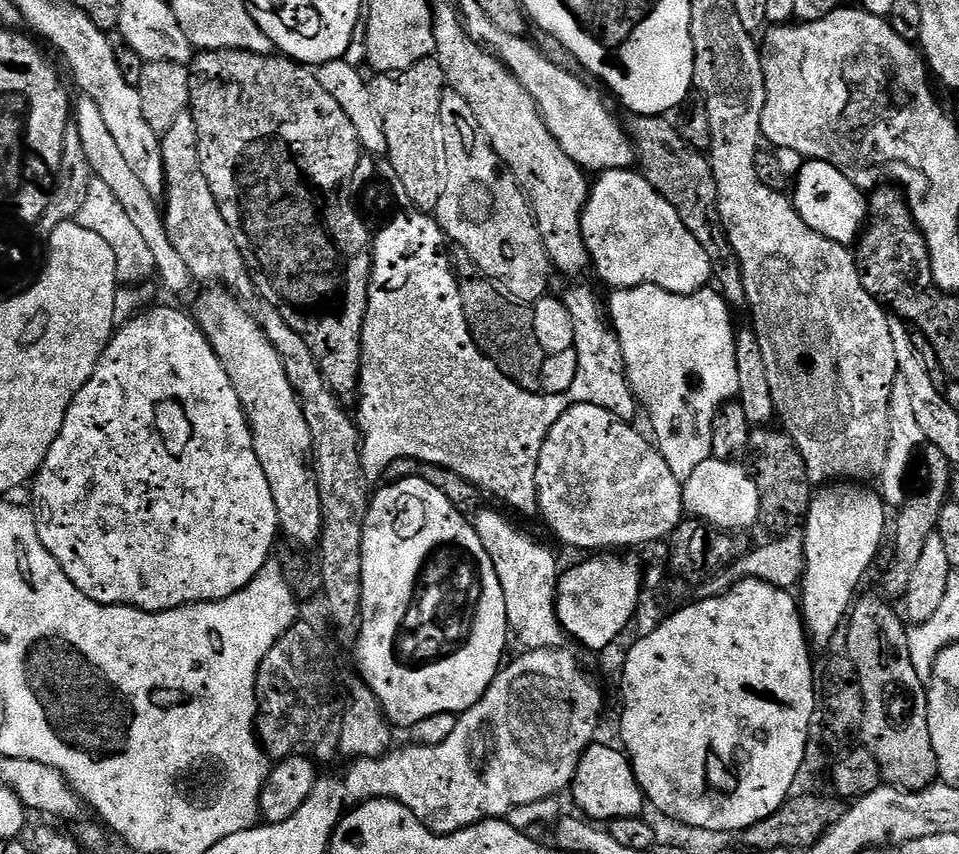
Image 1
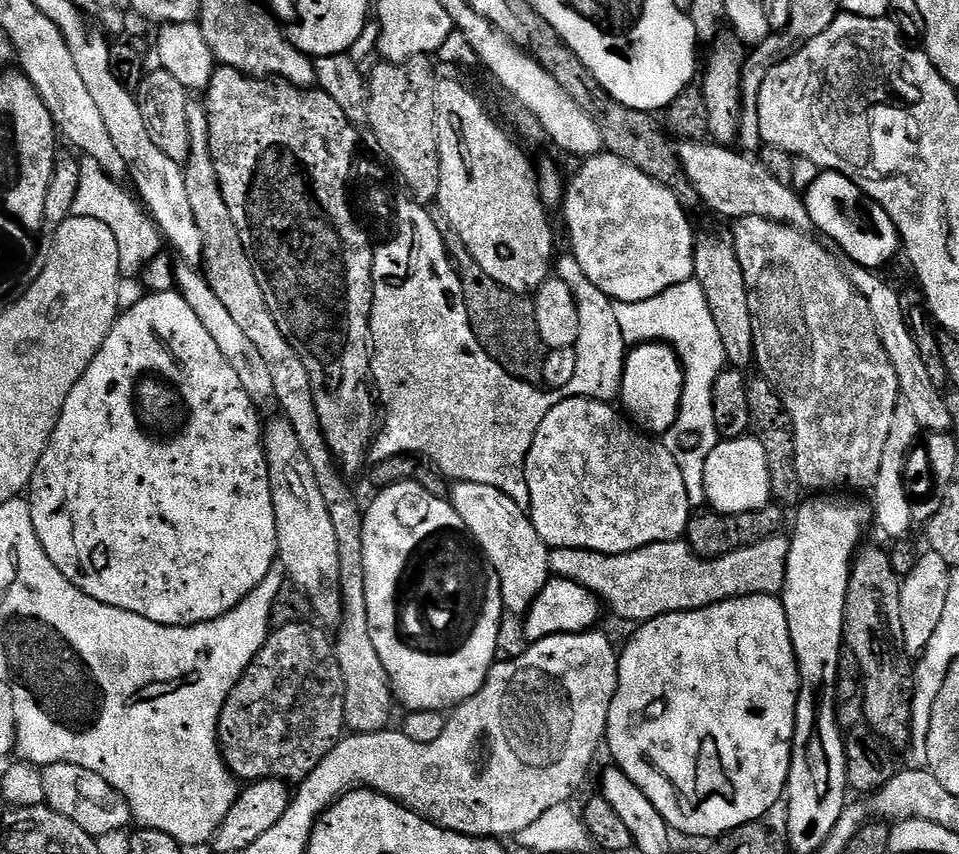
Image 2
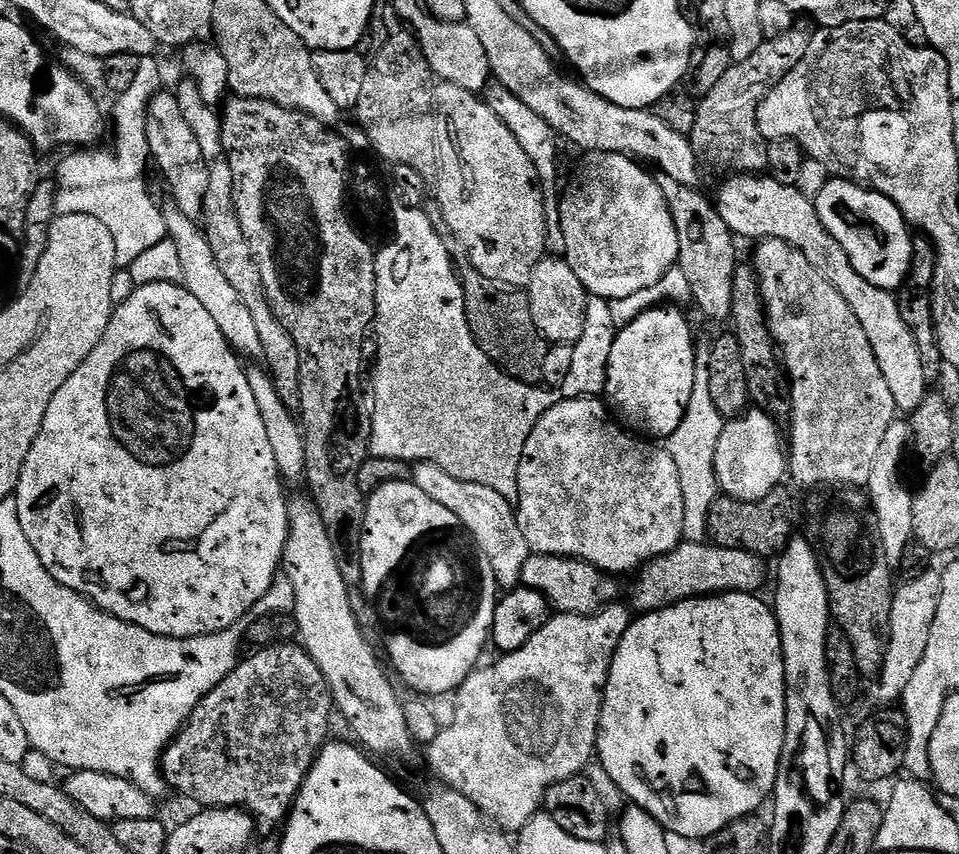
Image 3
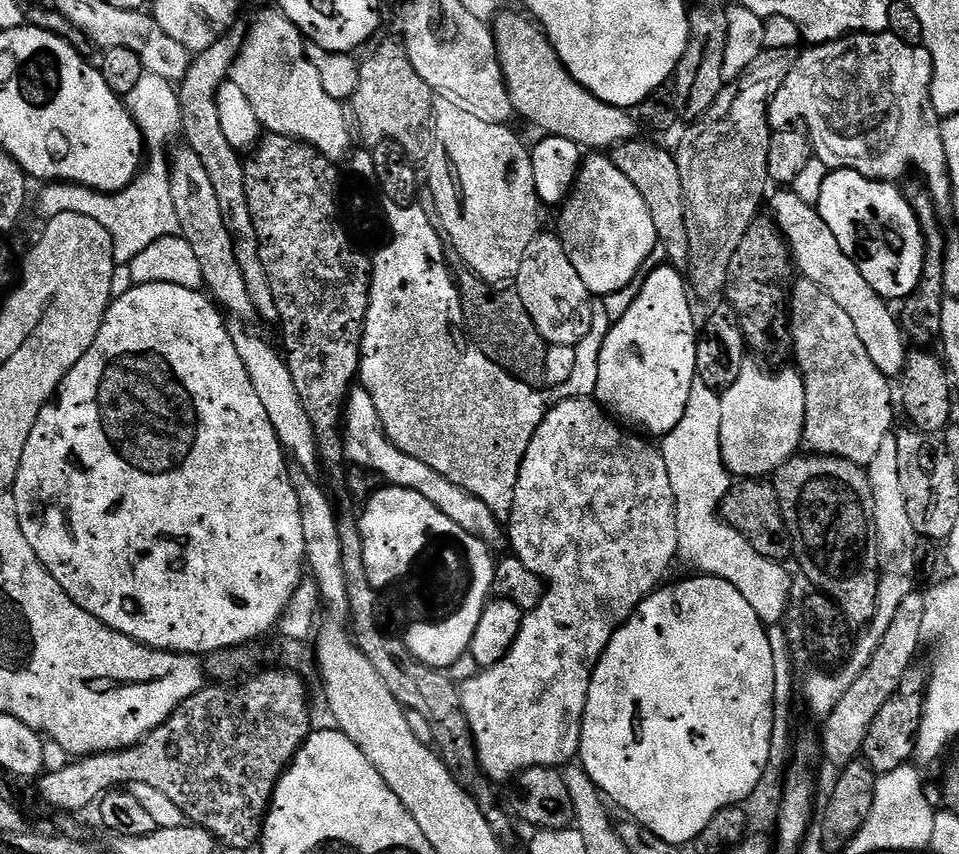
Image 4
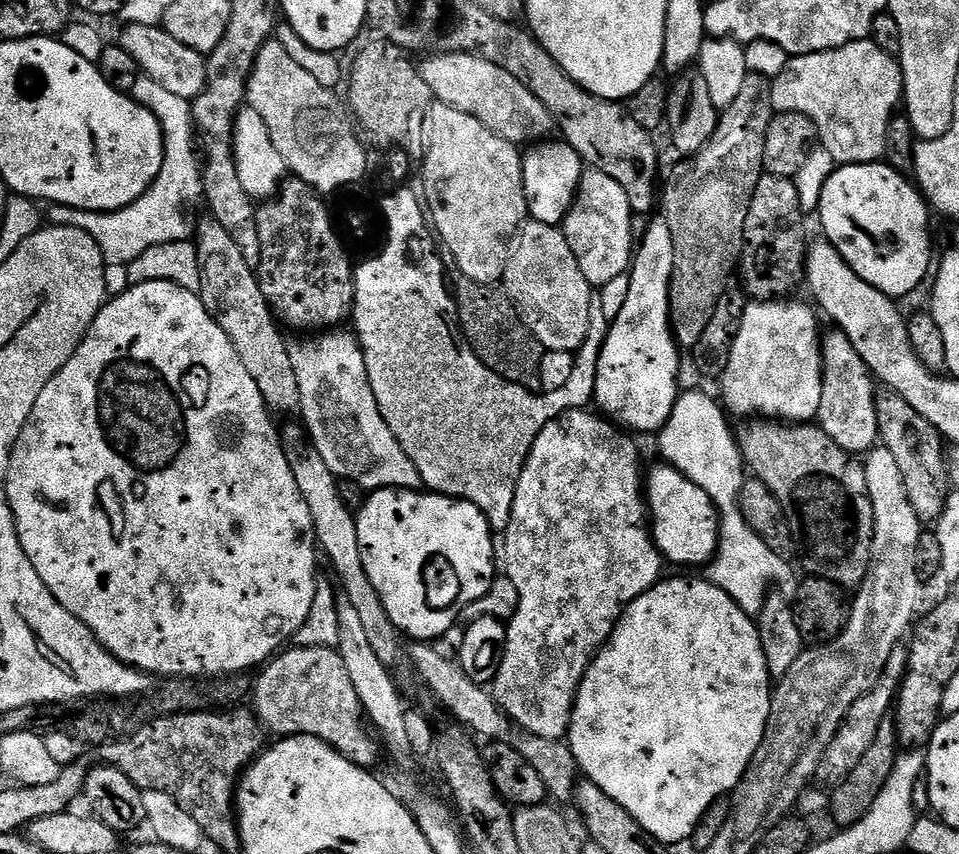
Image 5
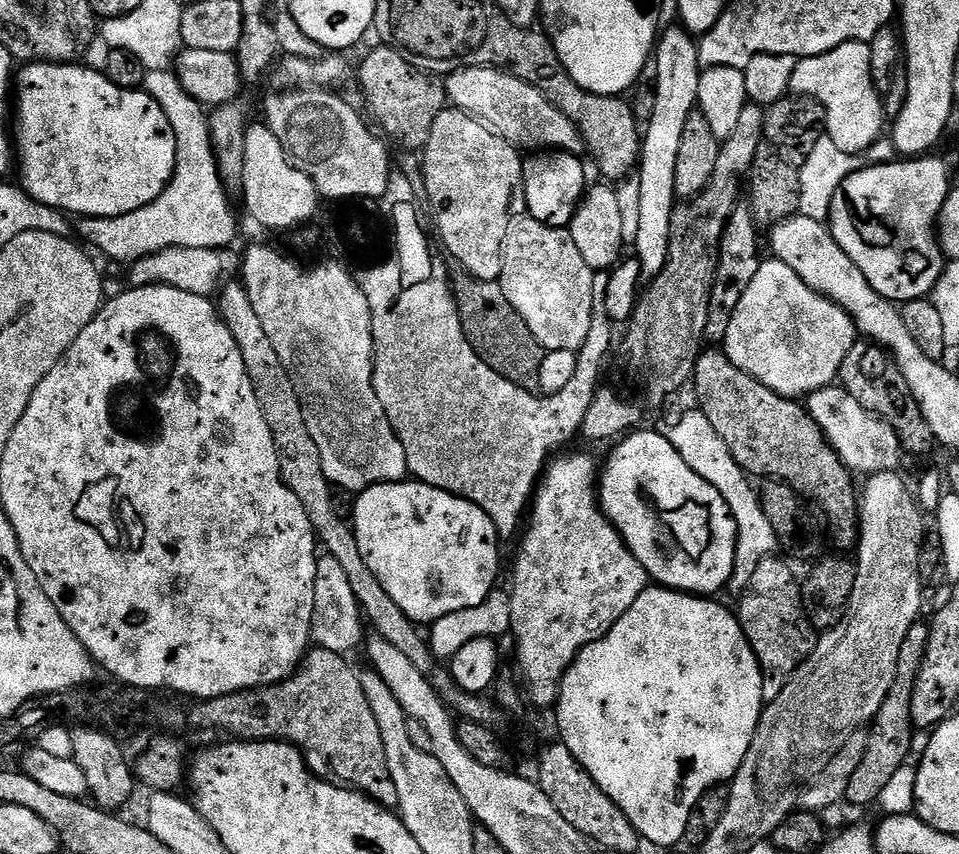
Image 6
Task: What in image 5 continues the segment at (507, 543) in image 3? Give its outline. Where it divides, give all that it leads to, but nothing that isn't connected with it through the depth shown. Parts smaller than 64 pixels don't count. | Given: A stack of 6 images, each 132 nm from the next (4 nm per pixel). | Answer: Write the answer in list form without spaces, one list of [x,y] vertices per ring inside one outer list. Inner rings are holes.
[[[324,330],[319,334],[309,335],[307,338],[300,338],[300,341],[289,343],[288,353],[290,354],[290,362],[294,362],[294,374],[298,374],[298,394],[300,395],[299,415],[304,415],[302,419],[303,427],[306,429],[307,435],[310,437],[312,444],[318,450],[318,454],[322,454],[322,462],[326,462],[326,466],[330,466],[330,470],[338,478],[353,480],[361,485],[365,490],[375,490],[378,488],[410,488],[413,490],[421,487],[420,475],[418,474],[418,466],[414,466],[414,462],[410,462],[410,458],[406,458],[406,450],[402,450],[402,446],[398,446],[398,438],[394,438],[394,434],[390,434],[390,426],[386,426],[386,418],[382,418],[382,414],[378,410],[378,402],[374,398],[374,390],[370,390],[370,382],[366,374],[366,358],[364,352],[360,348],[360,341],[351,331],[345,330]]]

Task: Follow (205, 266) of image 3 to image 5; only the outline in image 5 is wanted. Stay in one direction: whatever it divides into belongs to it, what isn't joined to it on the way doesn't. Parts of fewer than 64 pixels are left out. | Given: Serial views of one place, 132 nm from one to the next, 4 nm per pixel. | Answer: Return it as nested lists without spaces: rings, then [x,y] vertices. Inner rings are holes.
[[[299,423],[288,424],[280,432],[280,442],[284,445],[284,453],[290,462],[290,470],[294,470],[294,482],[298,482],[298,490],[302,490],[302,498],[306,498],[306,506],[310,506],[310,518],[314,518],[316,542],[321,553],[328,555],[336,570],[341,584],[344,586],[345,599],[353,603],[362,618],[362,626],[366,629],[370,646],[378,659],[389,670],[395,669],[400,659],[405,659],[406,652],[400,649],[401,633],[390,622],[386,610],[382,606],[382,598],[378,590],[374,590],[374,582],[366,574],[366,566],[362,566],[362,550],[358,550],[358,526],[354,512],[342,502],[339,494],[339,479],[322,462],[322,454],[312,444],[305,429]]]

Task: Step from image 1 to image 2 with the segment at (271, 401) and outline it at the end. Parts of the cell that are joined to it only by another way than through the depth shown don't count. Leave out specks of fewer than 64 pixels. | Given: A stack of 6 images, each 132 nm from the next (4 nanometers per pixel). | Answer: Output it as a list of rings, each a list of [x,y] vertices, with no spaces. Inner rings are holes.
[[[283,418],[267,421],[262,432],[264,456],[268,459],[268,477],[274,502],[274,518],[276,519],[276,550],[279,563],[283,564],[287,579],[292,580],[299,591],[308,595],[315,619],[321,625],[339,625],[342,615],[342,594],[338,578],[338,541],[334,535],[334,526],[330,523],[330,510],[326,510],[326,498],[322,498],[322,490],[318,490],[318,478],[310,466],[310,458],[306,458],[306,450],[302,450],[302,442],[298,442],[298,434],[294,434],[294,426]]]

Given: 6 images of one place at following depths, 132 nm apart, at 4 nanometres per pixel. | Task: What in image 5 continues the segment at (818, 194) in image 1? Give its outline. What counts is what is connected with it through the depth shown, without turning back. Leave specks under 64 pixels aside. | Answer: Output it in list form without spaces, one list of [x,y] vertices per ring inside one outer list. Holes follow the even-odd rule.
[[[883,162],[837,167],[826,186],[822,186],[822,198],[818,209],[820,224],[824,227],[823,239],[840,251],[840,257],[852,267],[858,278],[893,298],[908,296],[924,279],[927,281],[934,264],[932,240],[928,237],[929,205],[919,187],[909,177],[908,181],[904,176],[907,175]]]

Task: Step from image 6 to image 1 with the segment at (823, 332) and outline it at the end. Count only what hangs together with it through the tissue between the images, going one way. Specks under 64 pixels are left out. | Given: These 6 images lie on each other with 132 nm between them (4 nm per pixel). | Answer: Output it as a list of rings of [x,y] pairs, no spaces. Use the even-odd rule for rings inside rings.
[[[709,458],[706,462],[702,462],[702,466],[698,466],[698,470],[694,470],[694,474],[690,474],[690,478],[683,481],[685,509],[695,519],[702,520],[706,524],[713,524],[716,528],[752,530],[752,527],[757,527],[760,519],[758,486],[750,475],[749,469],[747,472],[746,469],[739,468],[740,466],[739,463],[730,460],[717,460],[715,458]]]

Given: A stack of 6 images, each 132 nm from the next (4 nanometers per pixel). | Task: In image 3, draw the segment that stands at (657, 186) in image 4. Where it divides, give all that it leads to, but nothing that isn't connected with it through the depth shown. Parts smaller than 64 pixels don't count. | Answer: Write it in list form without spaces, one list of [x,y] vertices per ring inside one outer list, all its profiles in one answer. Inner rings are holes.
[[[661,175],[659,181],[670,214],[674,218],[674,226],[678,230],[678,267],[682,274],[686,274],[686,282],[690,282],[691,299],[696,300],[706,319],[727,321],[734,306],[734,276],[738,267],[737,237],[732,235],[726,222],[722,222],[715,203],[709,197],[707,200],[700,193],[699,187],[682,186],[682,182],[674,182],[674,178],[665,175]]]

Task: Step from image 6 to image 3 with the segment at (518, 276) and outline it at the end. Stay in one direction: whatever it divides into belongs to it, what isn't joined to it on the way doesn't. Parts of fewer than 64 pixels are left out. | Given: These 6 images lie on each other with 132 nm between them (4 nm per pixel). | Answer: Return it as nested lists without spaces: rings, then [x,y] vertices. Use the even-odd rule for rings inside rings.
[[[545,258],[538,262],[532,280],[526,285],[530,314],[534,314],[534,326],[547,338],[549,345],[578,343],[586,325],[587,302],[590,293],[584,289],[578,274],[564,258]]]

